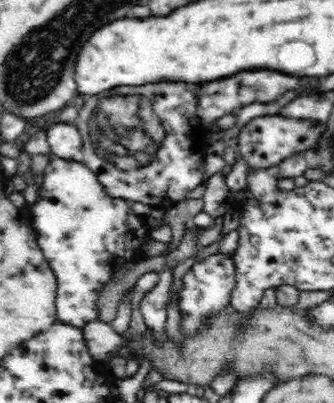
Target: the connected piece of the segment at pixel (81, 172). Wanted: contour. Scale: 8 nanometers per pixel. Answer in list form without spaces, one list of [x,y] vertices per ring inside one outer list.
[[[54,156],[50,159],[50,162],[45,167],[43,174],[43,184],[41,188],[38,189],[38,199],[35,200],[33,205],[28,206],[28,208],[32,209],[32,214],[34,215],[34,219],[31,221],[32,228],[34,229],[35,237],[38,241],[38,246],[42,249],[42,253],[46,257],[46,261],[50,263],[50,267],[53,269],[54,278],[57,279],[57,299],[56,299],[56,307],[57,307],[57,316],[63,324],[73,325],[77,327],[82,327],[87,323],[87,321],[96,320],[97,319],[97,311],[95,311],[95,303],[97,303],[97,293],[103,289],[103,285],[109,281],[109,279],[113,279],[117,273],[121,273],[121,271],[127,270],[127,265],[131,262],[135,262],[142,258],[143,247],[152,240],[149,237],[148,228],[146,227],[145,219],[141,216],[135,215],[131,210],[131,203],[128,201],[117,198],[114,196],[105,195],[105,189],[103,189],[103,185],[97,181],[97,177],[95,177],[96,172],[91,171],[83,162],[75,162],[75,160],[66,160],[57,156]]]

